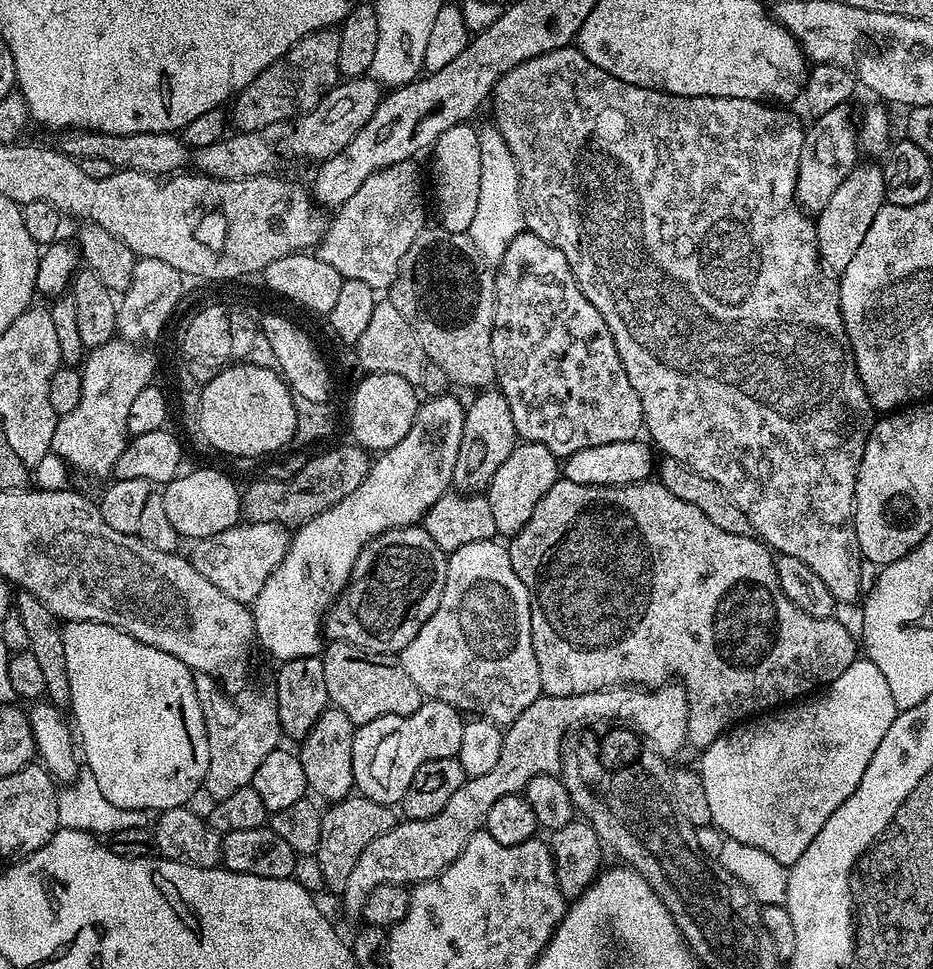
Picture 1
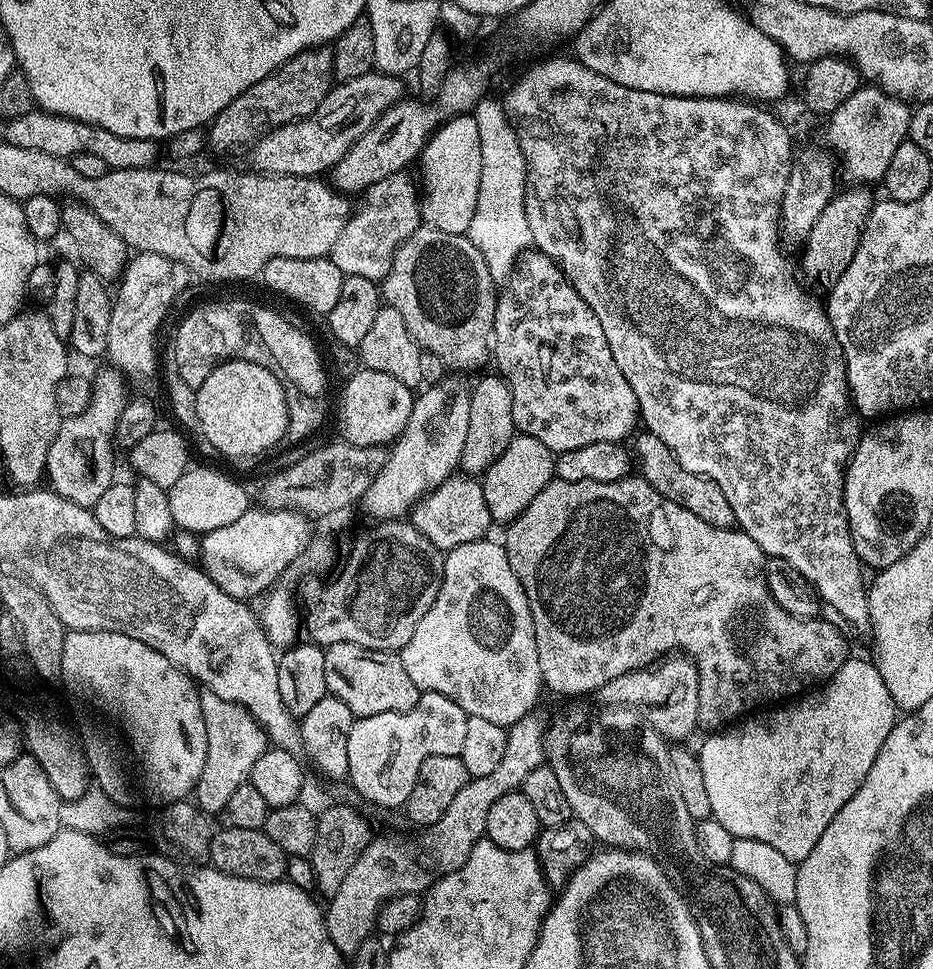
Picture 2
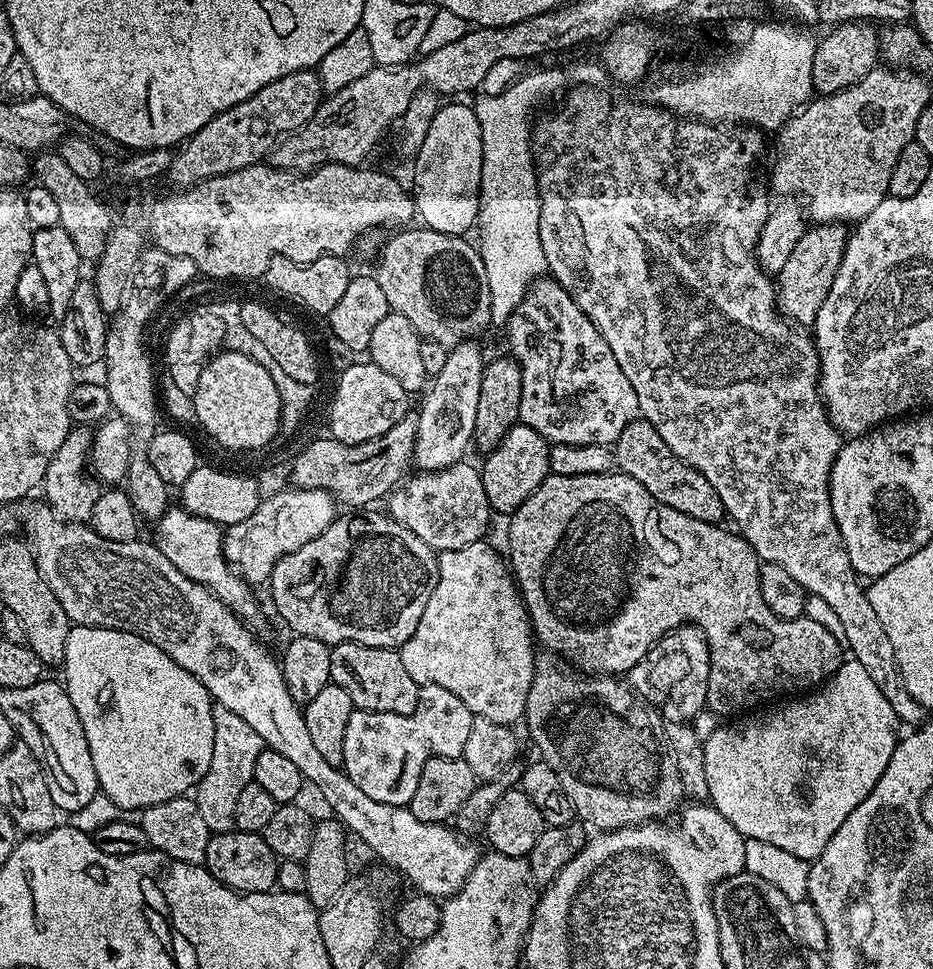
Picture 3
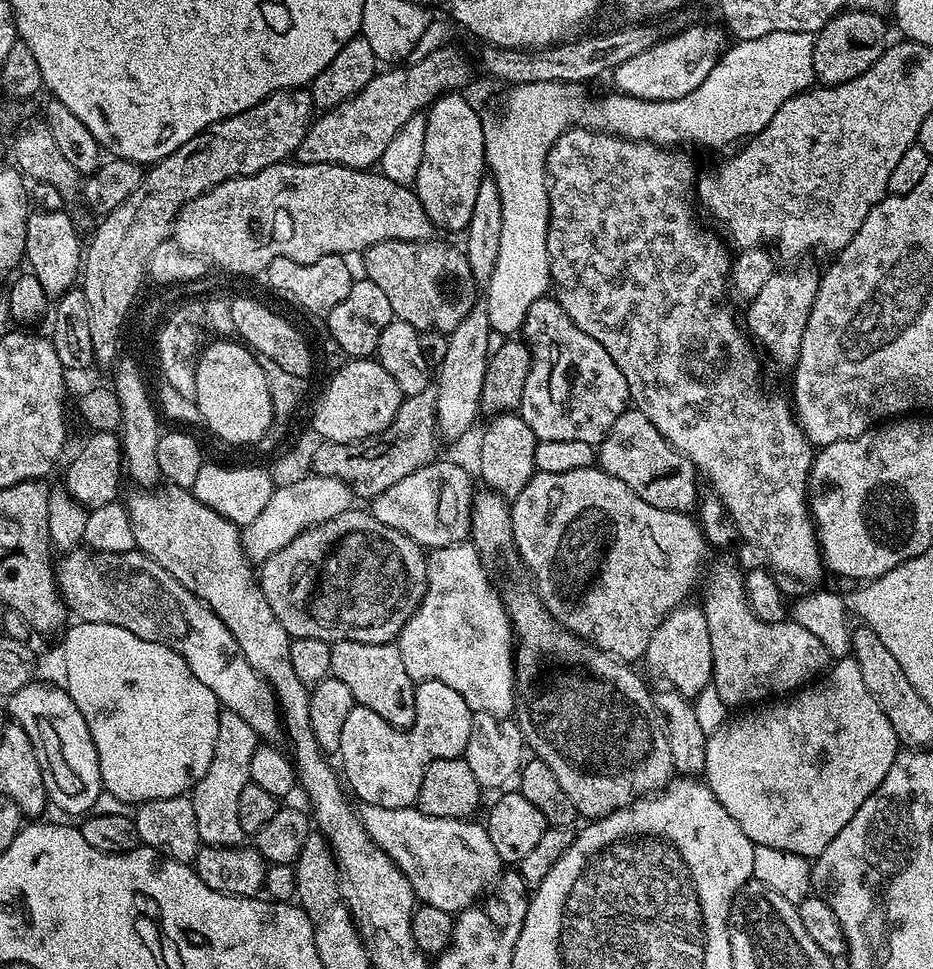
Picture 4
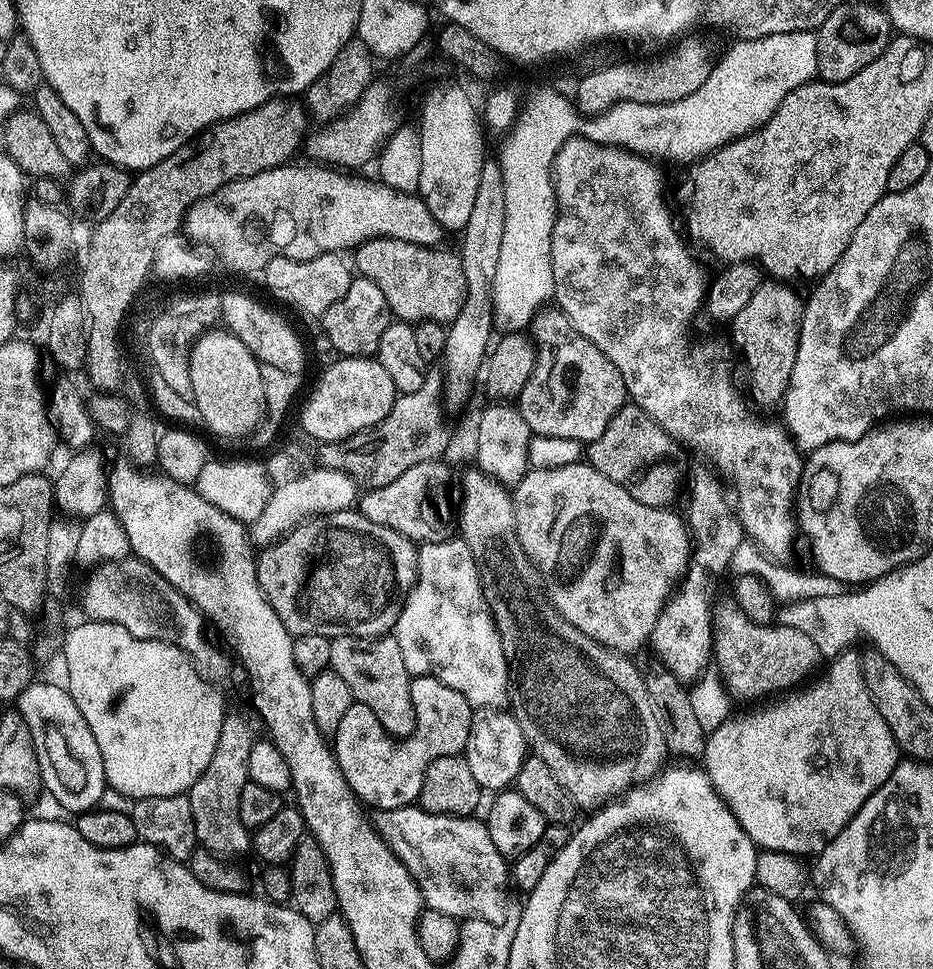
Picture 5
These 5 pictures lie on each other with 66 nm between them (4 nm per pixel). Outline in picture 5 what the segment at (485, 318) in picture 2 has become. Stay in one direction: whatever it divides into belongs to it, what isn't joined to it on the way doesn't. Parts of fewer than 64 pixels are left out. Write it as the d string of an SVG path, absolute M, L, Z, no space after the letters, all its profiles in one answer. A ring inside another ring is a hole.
M377 238L374 240L367 240L365 244L359 245L355 249L356 264L354 260L354 268L359 275L366 277L370 282L374 282L374 286L378 286L378 290L382 290L382 294L386 294L386 302L390 306L393 317L400 322L419 322L422 320L439 320L441 322L450 322L458 314L458 310L462 310L462 302L466 298L466 274L460 265L459 255L455 251L440 252L439 247L423 248L417 244L410 242L402 242L401 240L390 240L387 238Z

